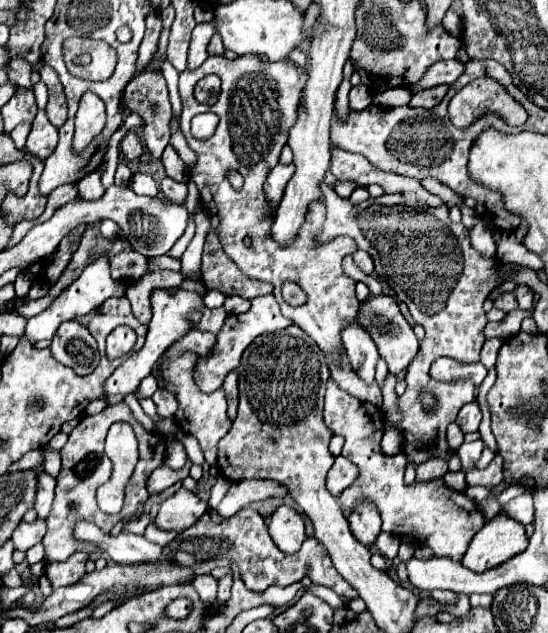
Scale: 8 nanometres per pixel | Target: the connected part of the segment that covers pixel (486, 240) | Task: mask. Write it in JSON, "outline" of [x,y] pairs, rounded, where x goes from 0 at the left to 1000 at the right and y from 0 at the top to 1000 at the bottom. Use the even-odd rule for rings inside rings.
{"outline":[[[872,349],[872,352],[854,365],[854,368],[858,368],[861,390],[865,390],[869,397],[876,397],[883,406],[901,406],[901,403],[905,403],[905,384],[901,384],[898,365],[901,365],[901,359],[894,359],[894,355],[883,352],[883,349]]]}

